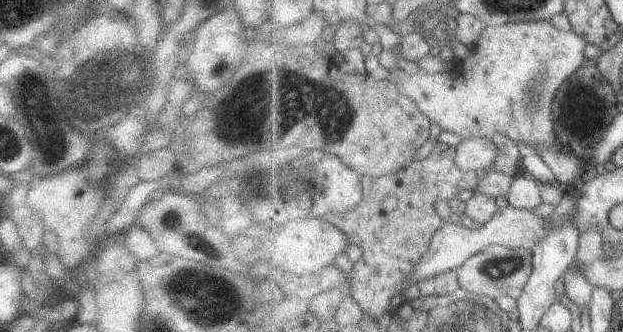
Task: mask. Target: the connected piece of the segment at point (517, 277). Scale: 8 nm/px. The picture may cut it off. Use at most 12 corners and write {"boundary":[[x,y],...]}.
{"boundary":[[492,244],[459,267],[461,287],[520,299],[534,251]]}

